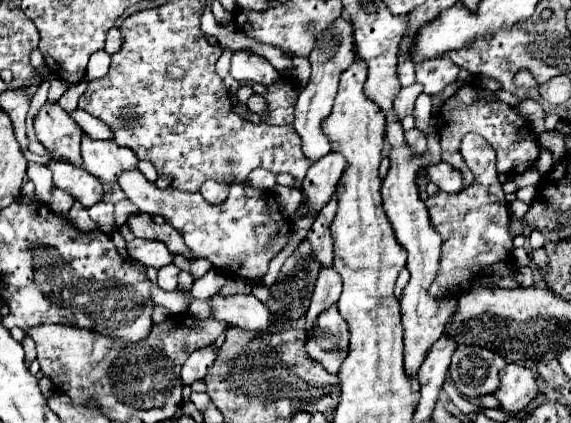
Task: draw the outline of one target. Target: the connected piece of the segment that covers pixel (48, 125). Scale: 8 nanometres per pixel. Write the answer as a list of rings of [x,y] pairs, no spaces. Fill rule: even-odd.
[[[47,101],[37,117],[35,117],[35,133],[37,139],[53,151],[55,159],[69,161],[81,167],[79,143],[83,139],[83,129],[69,117],[67,111],[59,107],[59,103]]]

